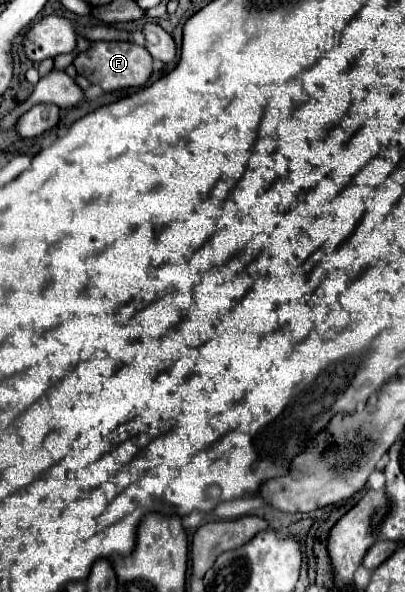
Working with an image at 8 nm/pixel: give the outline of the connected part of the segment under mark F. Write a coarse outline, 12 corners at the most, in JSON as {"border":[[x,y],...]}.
{"border":[[94,41],[74,67],[104,91],[142,87],[152,73],[144,45]]}

